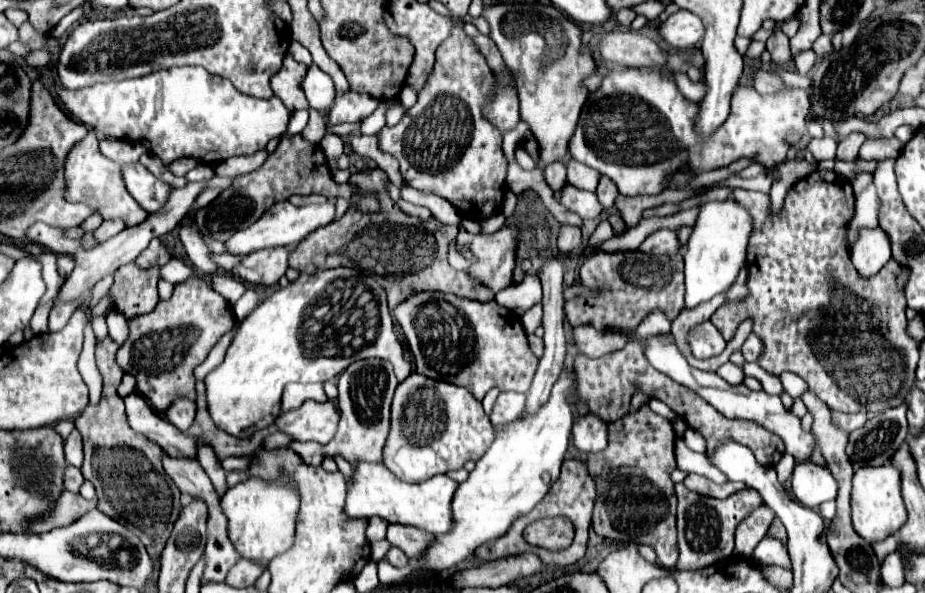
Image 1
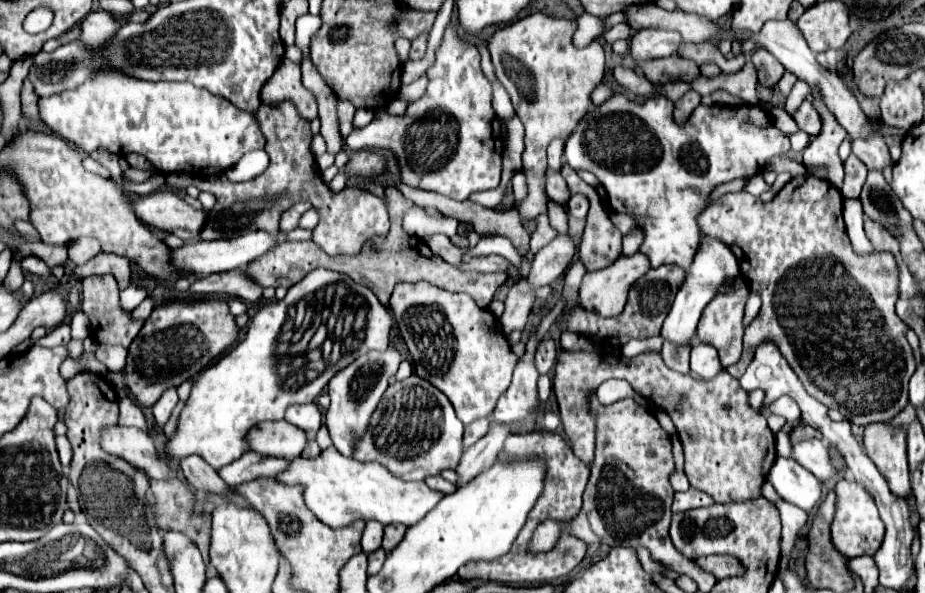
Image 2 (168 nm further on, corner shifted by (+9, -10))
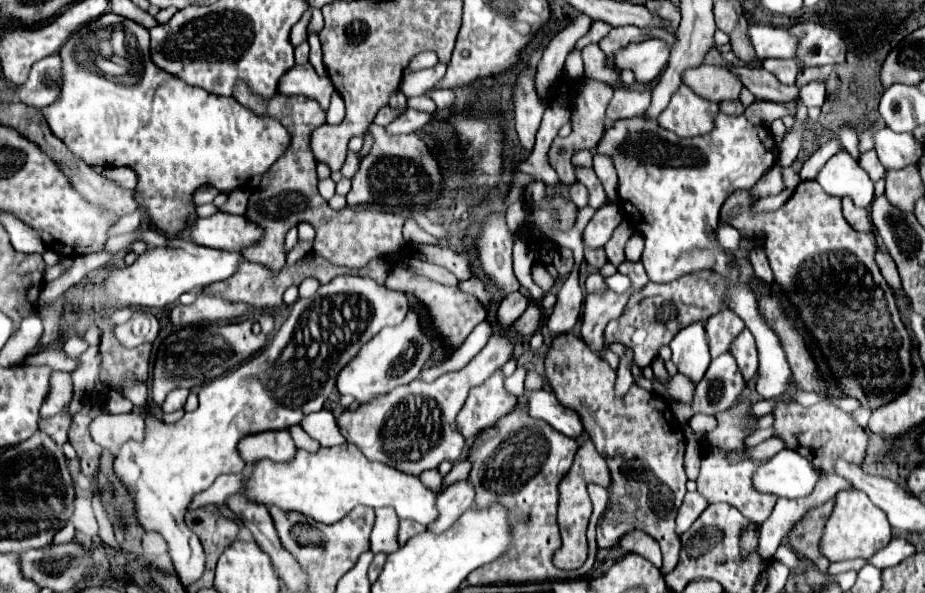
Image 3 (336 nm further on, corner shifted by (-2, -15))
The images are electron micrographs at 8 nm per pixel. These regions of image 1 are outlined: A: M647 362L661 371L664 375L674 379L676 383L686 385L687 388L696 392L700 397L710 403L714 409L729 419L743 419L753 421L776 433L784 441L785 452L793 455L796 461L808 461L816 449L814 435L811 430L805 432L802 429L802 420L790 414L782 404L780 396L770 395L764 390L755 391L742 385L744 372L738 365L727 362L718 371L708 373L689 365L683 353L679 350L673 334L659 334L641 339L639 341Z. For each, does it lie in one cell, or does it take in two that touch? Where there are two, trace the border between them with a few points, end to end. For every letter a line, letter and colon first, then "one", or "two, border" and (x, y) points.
A: two, border (715, 372), (728, 382), (741, 384)

